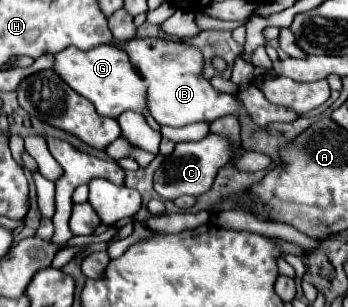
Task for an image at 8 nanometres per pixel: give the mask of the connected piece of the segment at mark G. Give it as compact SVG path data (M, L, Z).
M111 44L95 46L87 52L77 50L77 48L65 48L63 52L55 54L55 64L53 70L59 74L59 78L71 86L77 94L93 102L99 114L117 118L125 110L135 110L141 112L147 123L156 131L160 132L160 125L149 116L145 108L145 82L139 78L139 74L129 66L129 58L125 52L113 48Z

